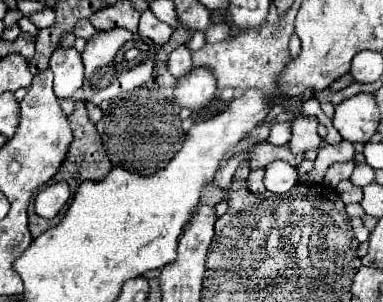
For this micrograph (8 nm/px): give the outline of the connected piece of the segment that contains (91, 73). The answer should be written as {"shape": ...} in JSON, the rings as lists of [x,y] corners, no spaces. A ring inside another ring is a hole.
{"shape":[[[123,29],[97,31],[87,41],[83,51],[83,65],[85,65],[83,97],[99,105],[105,99],[113,99],[119,93],[127,93],[141,87],[153,75],[153,61],[155,61],[155,43],[151,43],[149,39],[143,39],[137,33]]]}

